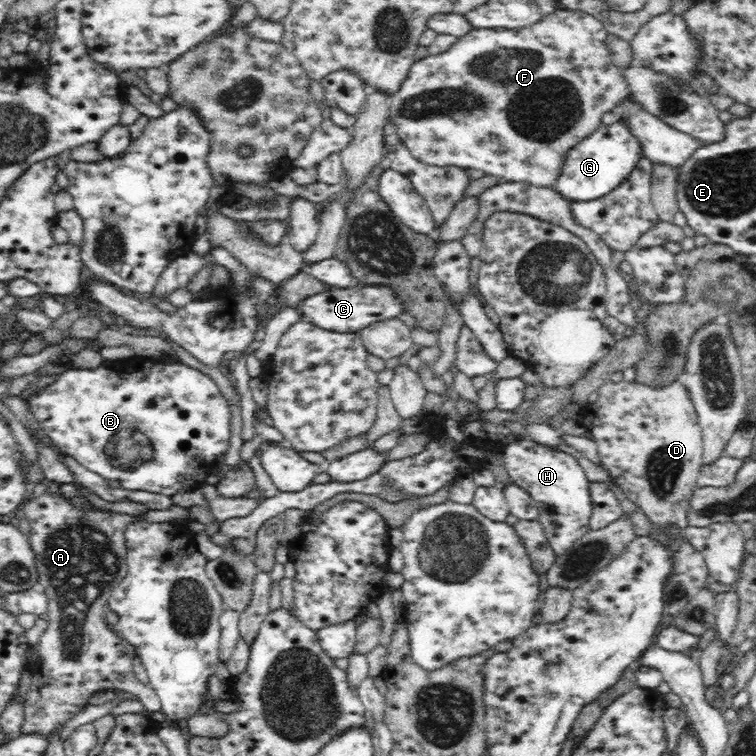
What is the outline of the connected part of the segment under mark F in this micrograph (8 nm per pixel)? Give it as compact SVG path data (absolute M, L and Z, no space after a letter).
M554 9L542 20L518 30L506 28L476 28L458 38L450 50L437 55L428 55L412 63L404 82L391 98L388 108L389 117L395 125L401 142L406 145L412 157L434 167L459 167L477 169L504 178L504 182L530 183L538 187L553 187L561 174L561 167L569 151L578 143L595 132L601 126L601 117L606 112L615 110L626 98L631 96L629 85L623 76L622 68L611 59L605 38L607 27L590 13L578 9Z

